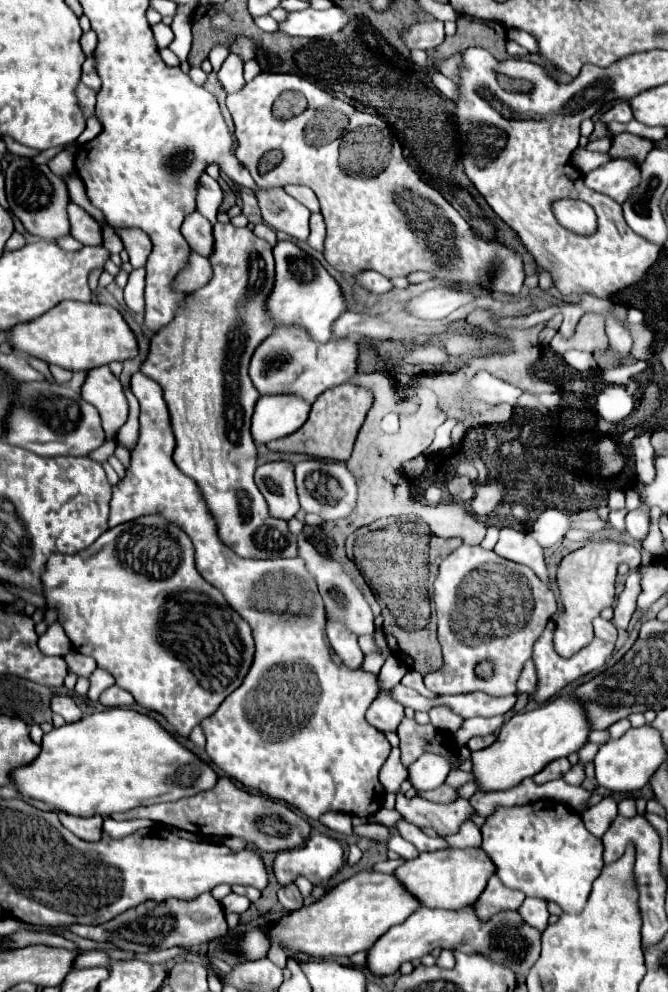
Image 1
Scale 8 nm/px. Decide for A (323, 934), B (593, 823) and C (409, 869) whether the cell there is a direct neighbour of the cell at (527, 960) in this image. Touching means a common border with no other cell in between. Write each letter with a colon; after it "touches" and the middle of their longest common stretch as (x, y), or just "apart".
A: touches (395, 925)
B: apart
C: touches (447, 909)

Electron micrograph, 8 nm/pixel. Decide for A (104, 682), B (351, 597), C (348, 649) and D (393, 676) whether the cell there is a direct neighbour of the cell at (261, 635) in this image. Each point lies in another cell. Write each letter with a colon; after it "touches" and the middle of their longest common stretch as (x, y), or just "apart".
A: apart
B: touches (306, 568)
C: touches (339, 656)
D: touches (378, 682)

